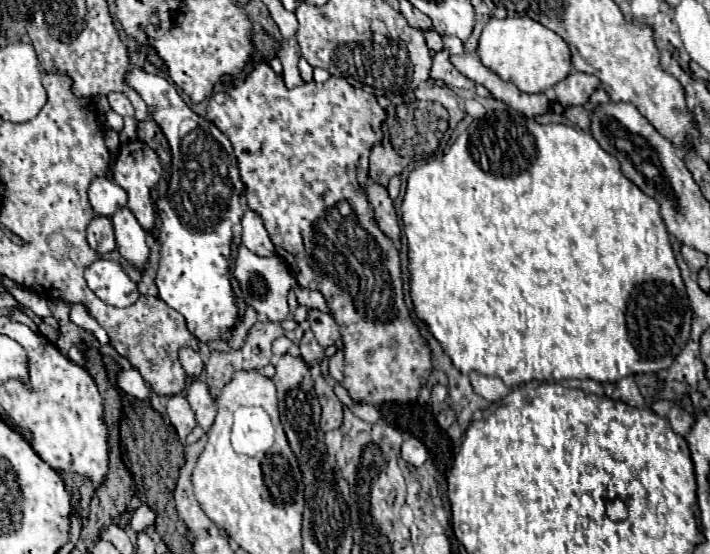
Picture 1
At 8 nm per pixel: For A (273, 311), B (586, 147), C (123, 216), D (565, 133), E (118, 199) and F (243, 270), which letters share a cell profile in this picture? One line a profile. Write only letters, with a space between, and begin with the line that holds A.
A F
B D
C
E

